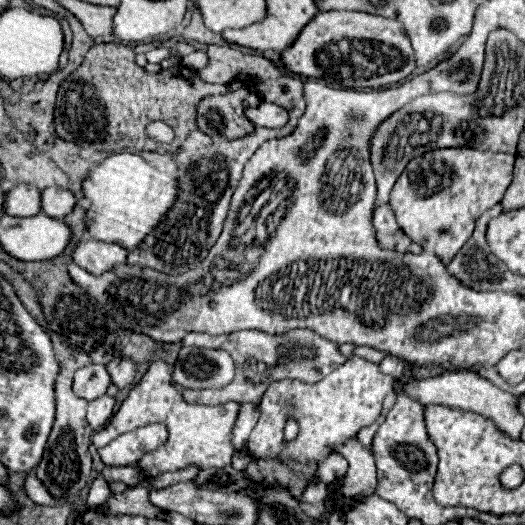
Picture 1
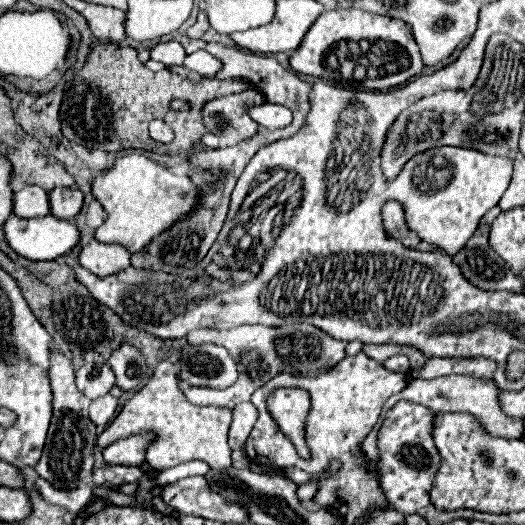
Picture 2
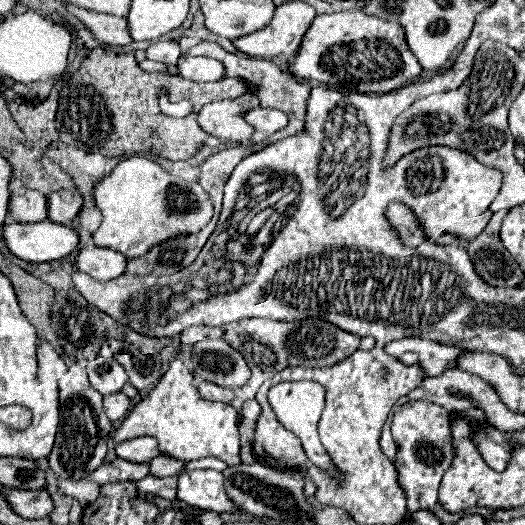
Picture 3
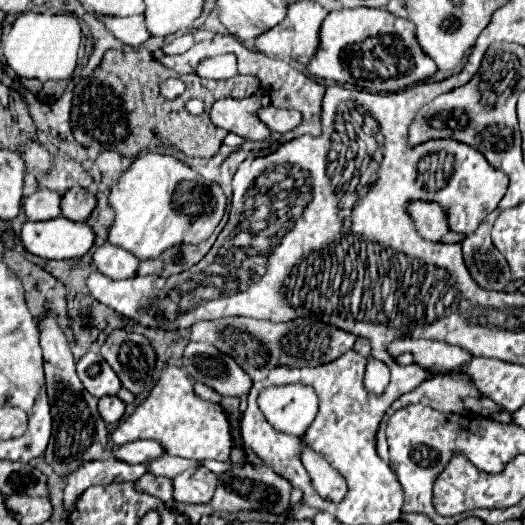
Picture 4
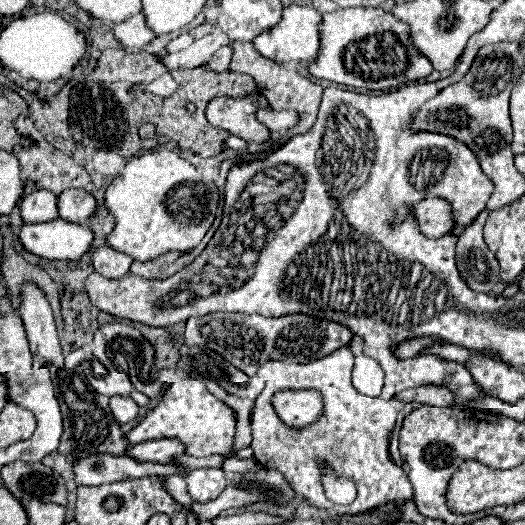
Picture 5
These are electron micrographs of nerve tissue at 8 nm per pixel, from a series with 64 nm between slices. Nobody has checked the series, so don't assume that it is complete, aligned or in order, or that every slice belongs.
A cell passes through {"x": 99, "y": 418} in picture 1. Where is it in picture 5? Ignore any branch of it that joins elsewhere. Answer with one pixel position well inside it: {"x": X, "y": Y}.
{"x": 124, "y": 408}

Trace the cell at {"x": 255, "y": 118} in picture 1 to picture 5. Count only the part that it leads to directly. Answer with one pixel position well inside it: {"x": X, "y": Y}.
{"x": 277, "y": 121}

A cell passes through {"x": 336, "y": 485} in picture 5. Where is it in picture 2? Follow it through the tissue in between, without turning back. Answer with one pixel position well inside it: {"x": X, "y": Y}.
{"x": 288, "y": 406}

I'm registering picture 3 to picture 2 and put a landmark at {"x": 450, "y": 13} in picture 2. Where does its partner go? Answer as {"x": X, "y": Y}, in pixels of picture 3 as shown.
{"x": 441, "y": 16}

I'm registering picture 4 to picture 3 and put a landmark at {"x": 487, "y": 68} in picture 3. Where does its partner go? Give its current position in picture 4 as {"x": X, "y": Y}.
{"x": 496, "y": 65}

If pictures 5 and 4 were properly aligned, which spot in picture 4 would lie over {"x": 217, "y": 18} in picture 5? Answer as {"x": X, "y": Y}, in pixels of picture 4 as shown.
{"x": 226, "y": 18}

